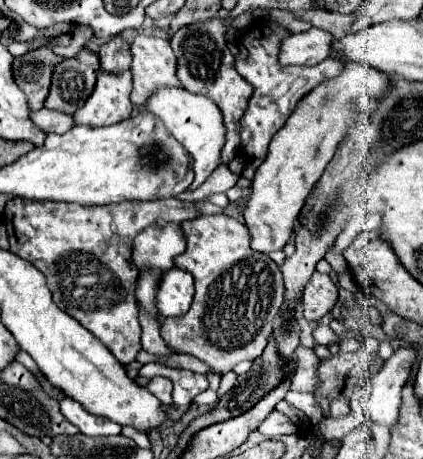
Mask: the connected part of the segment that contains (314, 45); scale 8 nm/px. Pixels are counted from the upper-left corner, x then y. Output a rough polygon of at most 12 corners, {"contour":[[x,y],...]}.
{"contour":[[311,27],[281,41],[281,65],[317,65],[333,35]]}

